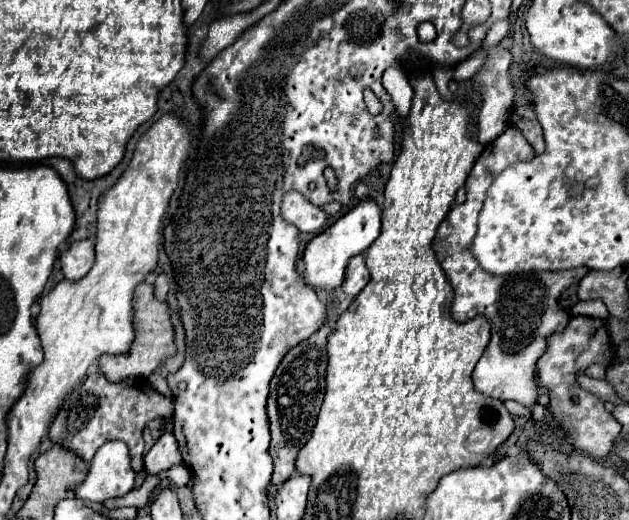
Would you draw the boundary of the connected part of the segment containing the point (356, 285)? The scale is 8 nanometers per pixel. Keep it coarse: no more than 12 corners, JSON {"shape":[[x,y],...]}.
{"shape":[[364,255],[348,263],[342,291],[350,297],[366,287],[370,271]]}

